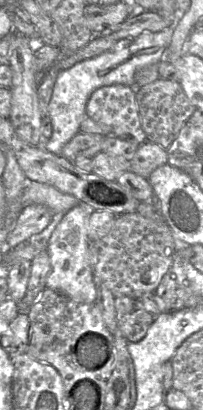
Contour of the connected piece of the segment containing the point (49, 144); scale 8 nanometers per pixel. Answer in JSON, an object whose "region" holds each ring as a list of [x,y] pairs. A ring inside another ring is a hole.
{"region":[[[143,33],[132,40],[120,40],[112,50],[60,71],[48,105],[48,116],[53,128],[52,135],[48,140],[41,141],[41,146],[45,150],[57,155],[62,154],[64,145],[79,132],[81,122],[87,118],[86,105],[96,89],[115,84],[135,87],[135,75],[138,70],[163,60],[163,56],[156,56],[155,52],[143,44],[142,38]]]}

